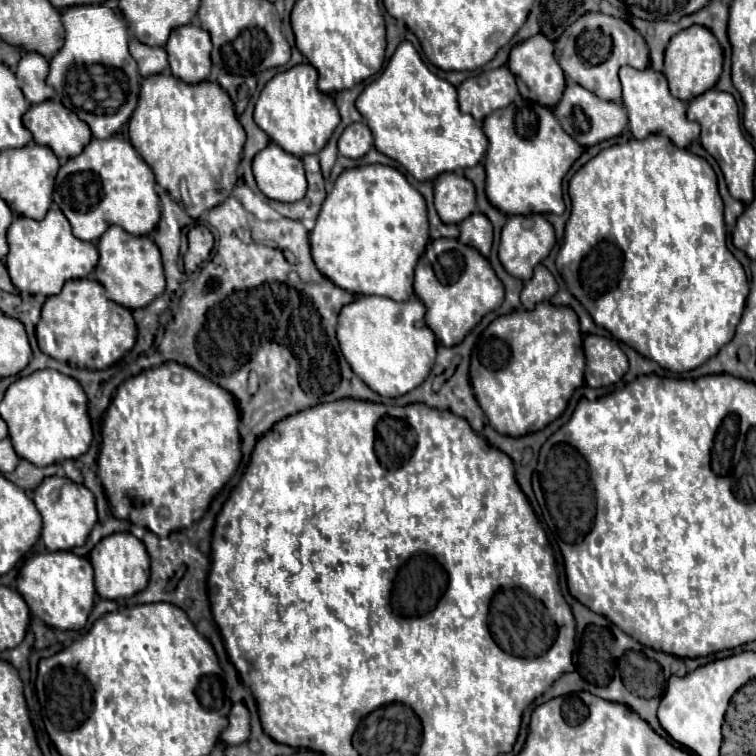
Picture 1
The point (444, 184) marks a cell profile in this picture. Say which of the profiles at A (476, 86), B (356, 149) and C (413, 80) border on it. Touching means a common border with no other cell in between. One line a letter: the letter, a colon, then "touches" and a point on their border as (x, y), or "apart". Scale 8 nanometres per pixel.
A: apart
B: apart
C: touches (446, 171)

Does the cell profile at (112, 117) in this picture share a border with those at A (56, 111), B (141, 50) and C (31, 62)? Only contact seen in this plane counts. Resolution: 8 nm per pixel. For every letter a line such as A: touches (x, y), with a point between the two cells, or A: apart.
A: touches (76, 115)
B: touches (133, 58)
C: touches (47, 81)

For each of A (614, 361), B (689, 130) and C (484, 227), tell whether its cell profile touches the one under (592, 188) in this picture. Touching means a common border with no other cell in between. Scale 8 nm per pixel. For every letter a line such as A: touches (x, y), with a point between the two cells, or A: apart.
A: touches (616, 340)
B: touches (660, 134)
C: apart

